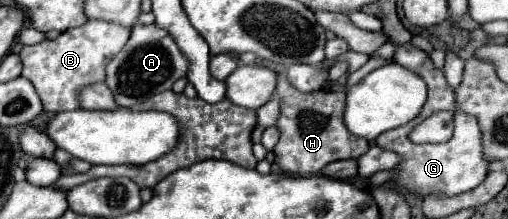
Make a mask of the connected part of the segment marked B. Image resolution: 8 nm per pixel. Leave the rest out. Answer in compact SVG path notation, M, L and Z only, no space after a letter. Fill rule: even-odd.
M90 19L82 27L74 27L64 31L56 39L46 39L38 45L24 47L20 51L24 69L22 77L30 79L42 99L44 111L70 111L78 109L78 93L82 87L104 81L106 63L124 47L130 37L130 27L122 27L118 23L108 23L102 19Z

